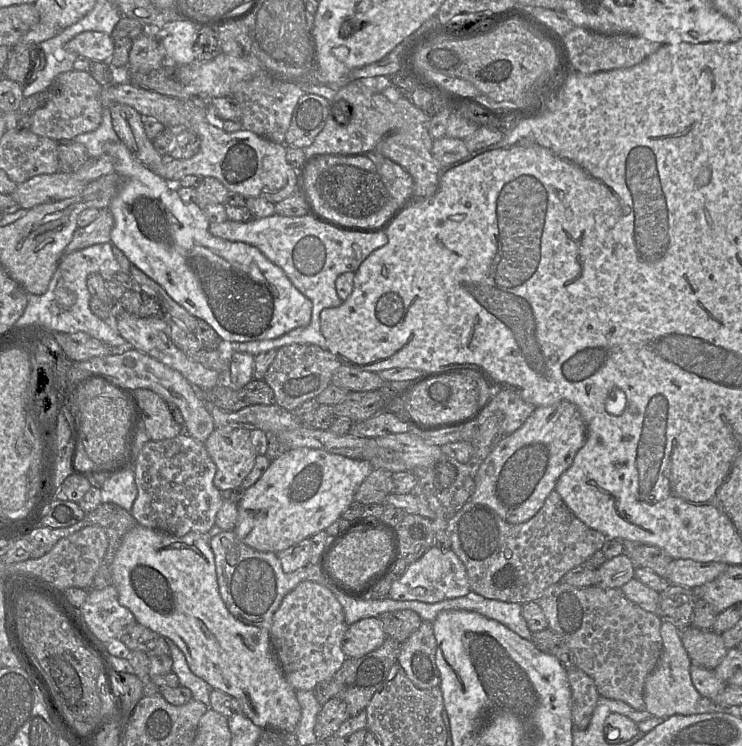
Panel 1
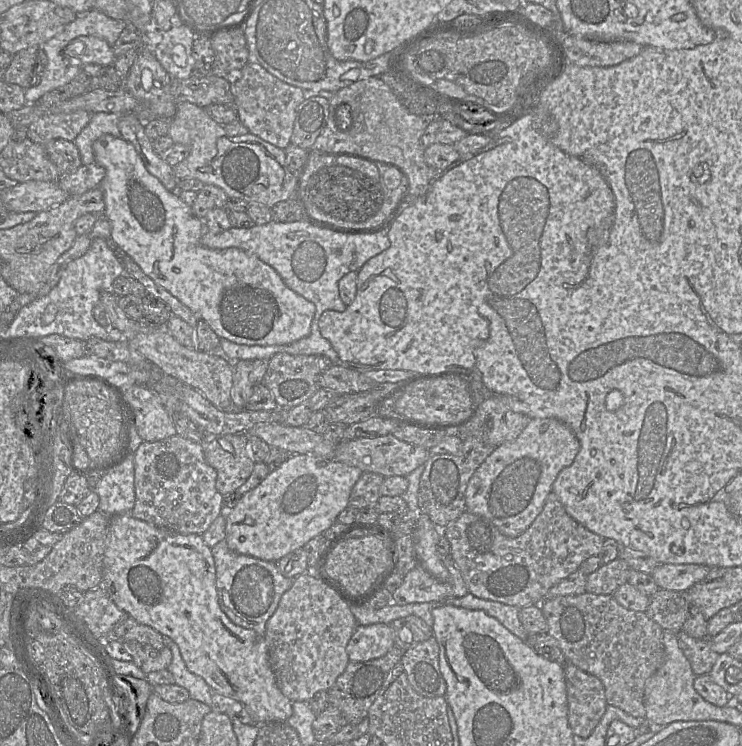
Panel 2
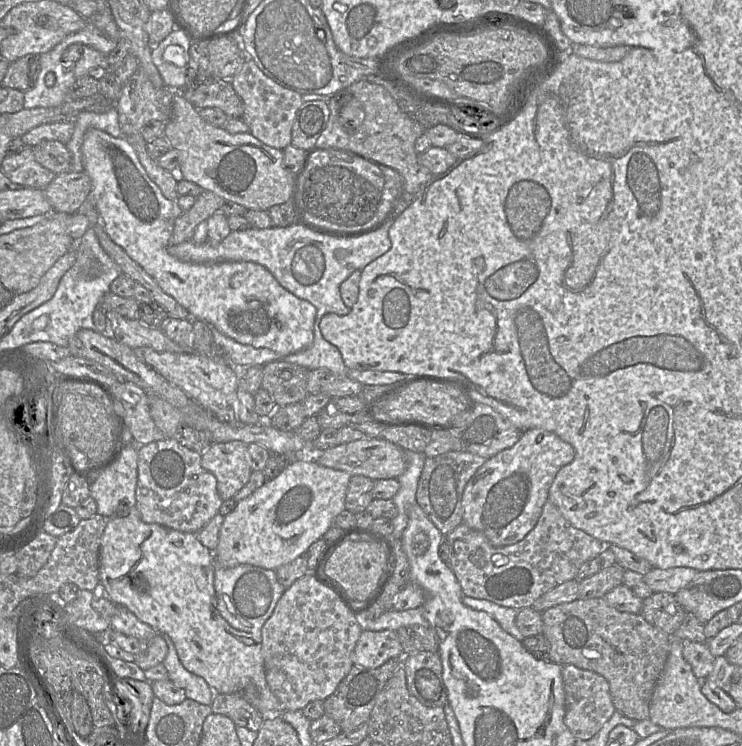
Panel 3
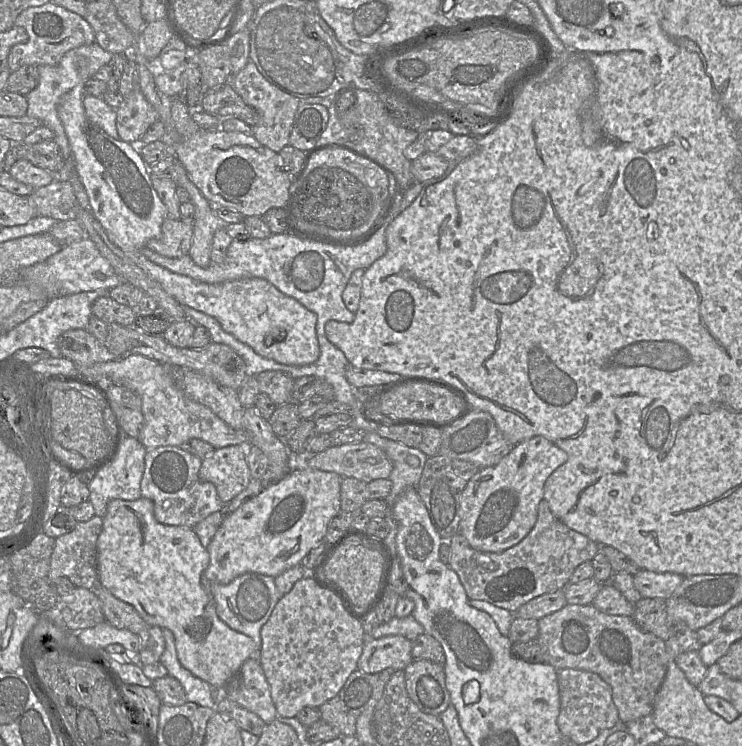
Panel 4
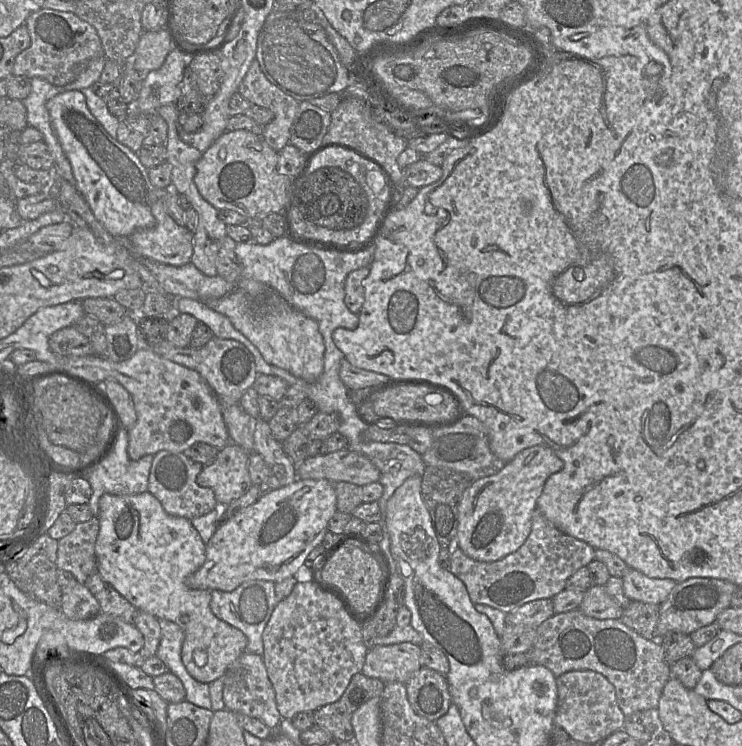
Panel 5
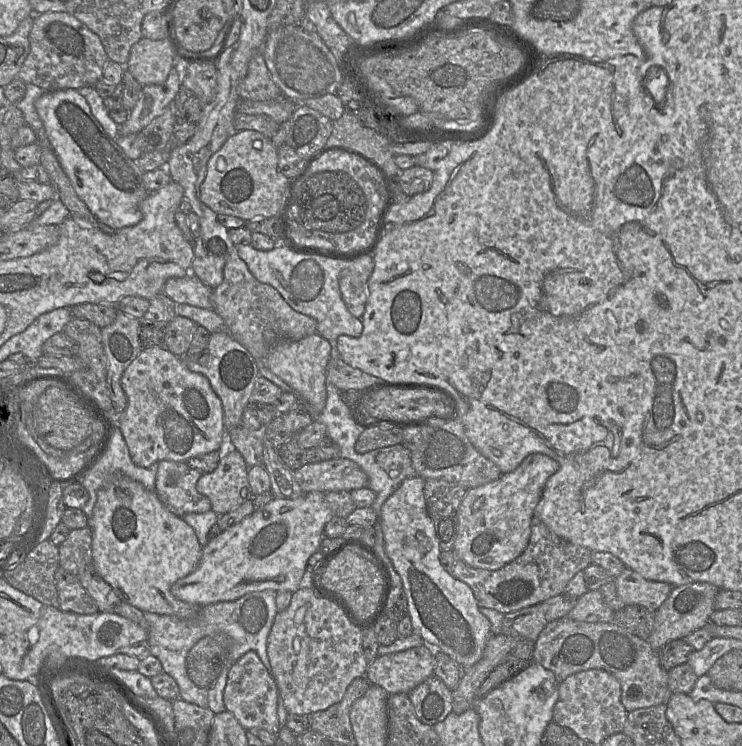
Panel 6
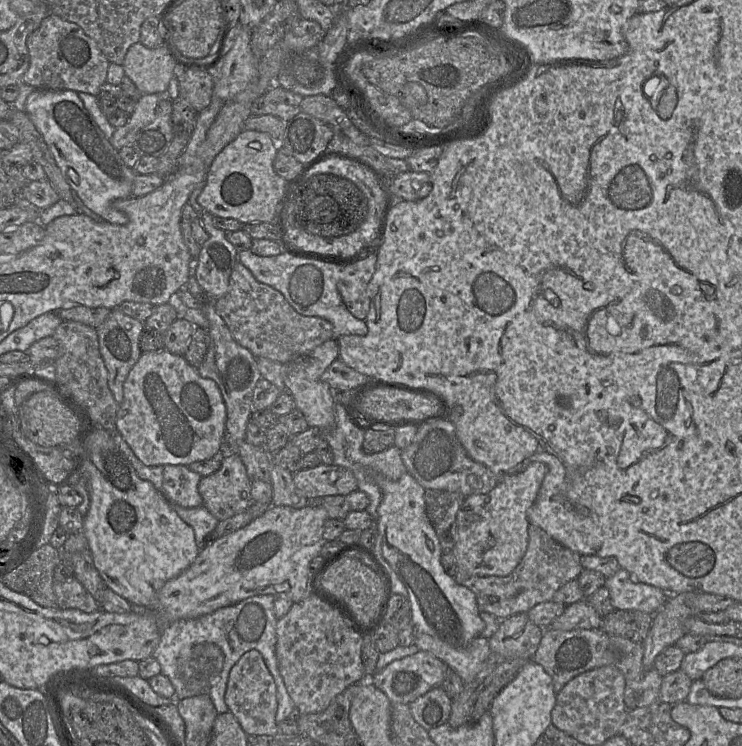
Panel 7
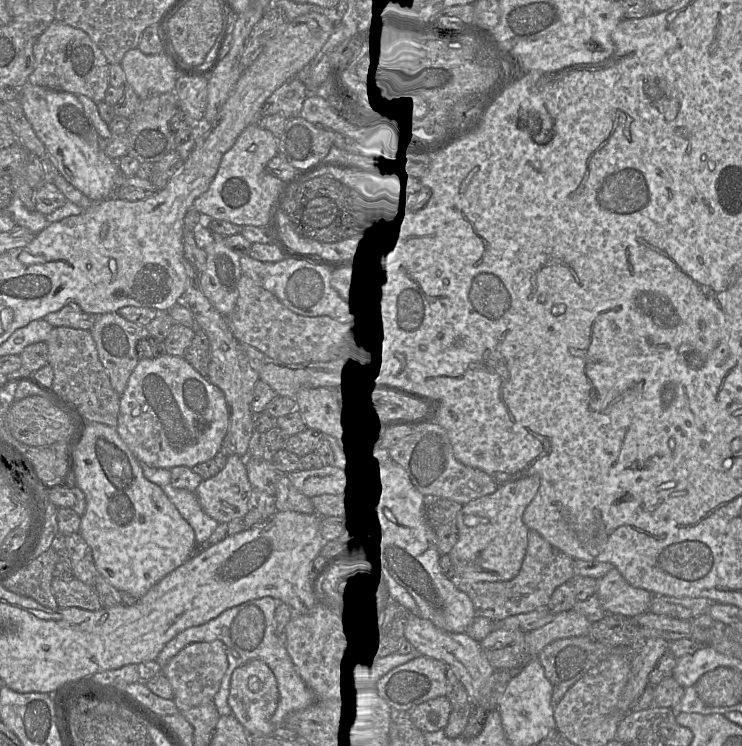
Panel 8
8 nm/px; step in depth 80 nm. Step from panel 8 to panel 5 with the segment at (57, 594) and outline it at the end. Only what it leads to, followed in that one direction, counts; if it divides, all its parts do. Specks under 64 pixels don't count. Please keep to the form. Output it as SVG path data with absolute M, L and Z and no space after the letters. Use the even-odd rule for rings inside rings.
M81 583L62 589L61 611L71 620L87 620L101 613L100 604Z

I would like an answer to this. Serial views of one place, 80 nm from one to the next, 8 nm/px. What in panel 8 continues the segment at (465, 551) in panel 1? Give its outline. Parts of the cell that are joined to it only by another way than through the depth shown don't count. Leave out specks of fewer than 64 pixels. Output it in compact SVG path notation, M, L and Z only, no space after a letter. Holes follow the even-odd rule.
M530 530L526 554L518 574L513 579L496 582L476 582L455 574L451 581L459 590L469 596L476 616L499 621L513 615L547 608L554 590L574 578L574 559L552 546L536 531Z

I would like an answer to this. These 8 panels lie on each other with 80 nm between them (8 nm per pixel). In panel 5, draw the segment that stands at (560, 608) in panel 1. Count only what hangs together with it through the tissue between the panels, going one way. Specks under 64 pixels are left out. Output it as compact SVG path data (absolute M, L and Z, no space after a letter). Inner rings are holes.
M574 609L568 612L563 612L560 614L554 614L544 622L542 622L538 628L536 629L536 640L533 645L534 648L534 663L536 665L542 665L548 668L555 677L559 677L560 675L573 670L592 670L602 674L607 680L614 686L616 692L616 699L618 706L622 710L623 714L627 717L632 715L635 712L649 710L653 708L657 708L659 699L661 697L663 688L667 681L671 677L670 665L665 660L665 653L662 647L661 642L658 639L647 639L635 632L634 630L627 627L623 624L620 619L596 619L585 615L580 609Z

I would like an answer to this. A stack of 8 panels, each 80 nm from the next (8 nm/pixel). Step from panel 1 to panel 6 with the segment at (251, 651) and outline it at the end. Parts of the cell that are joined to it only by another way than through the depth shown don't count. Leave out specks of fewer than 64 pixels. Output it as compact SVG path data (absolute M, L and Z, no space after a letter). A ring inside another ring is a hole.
M114 472L107 478L105 484L97 492L97 501L93 508L92 517L88 519L88 527L92 531L92 564L98 574L113 588L121 601L125 601L144 612L153 612L179 618L193 618L197 615L202 606L193 605L177 599L172 594L171 587L176 581L189 575L197 568L203 547L200 545L194 529L187 524L183 518L169 510L158 498L155 491L147 490L141 483L129 478L121 472ZM224 634L200 639L188 652L187 673L199 687L209 688L219 676L229 650L229 638Z

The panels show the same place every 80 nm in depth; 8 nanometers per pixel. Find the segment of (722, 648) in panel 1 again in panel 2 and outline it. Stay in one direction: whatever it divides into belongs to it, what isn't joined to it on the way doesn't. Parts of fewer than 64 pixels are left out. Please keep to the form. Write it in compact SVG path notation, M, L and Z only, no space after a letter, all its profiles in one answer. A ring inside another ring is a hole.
M678 633L679 645L696 676L709 674L719 654L711 647L709 638L697 639Z

